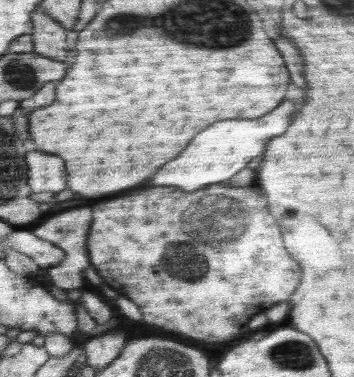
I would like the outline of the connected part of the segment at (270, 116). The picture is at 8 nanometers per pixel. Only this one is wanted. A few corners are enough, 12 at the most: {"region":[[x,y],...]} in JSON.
{"region":[[293,101],[217,121],[145,185],[191,194],[246,170]]}

